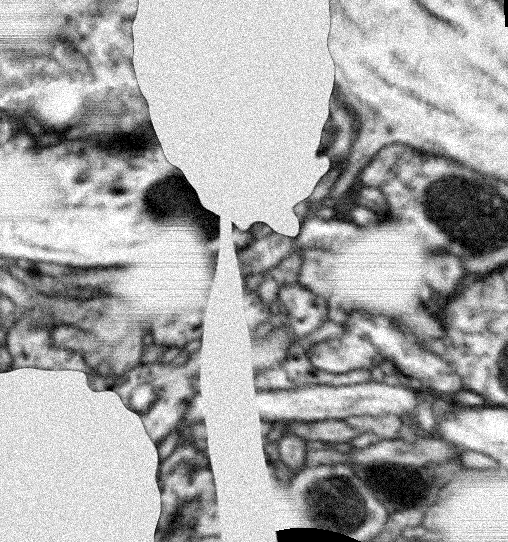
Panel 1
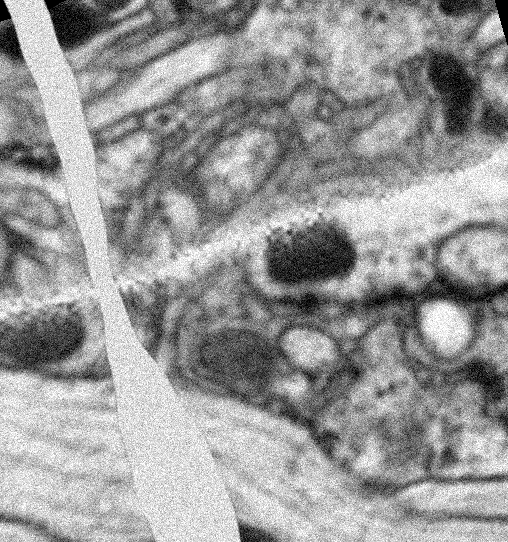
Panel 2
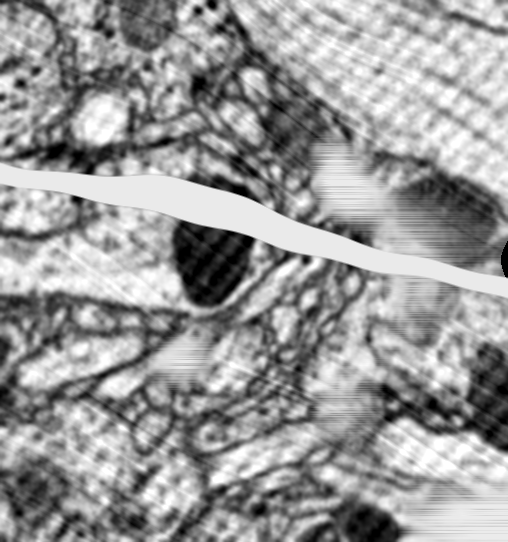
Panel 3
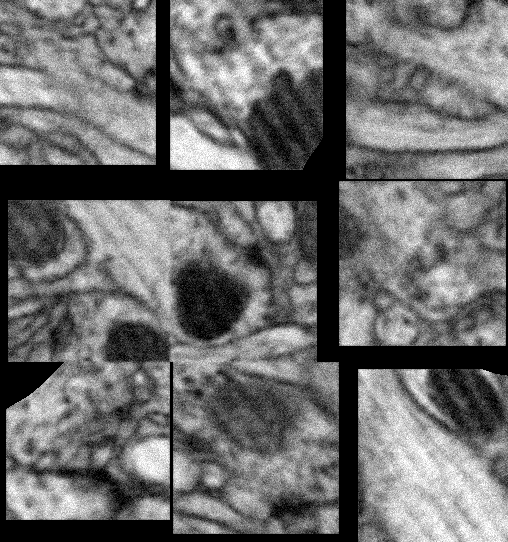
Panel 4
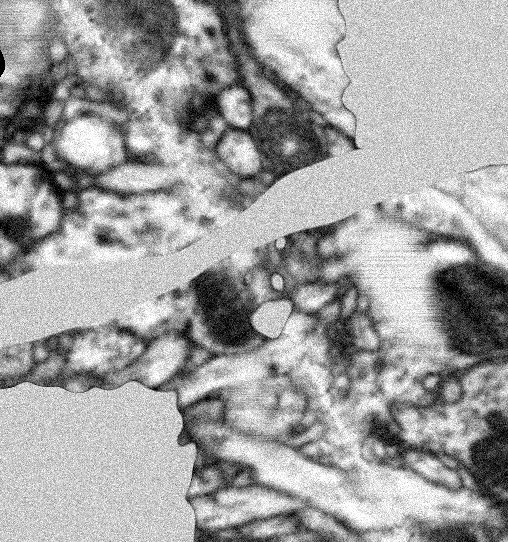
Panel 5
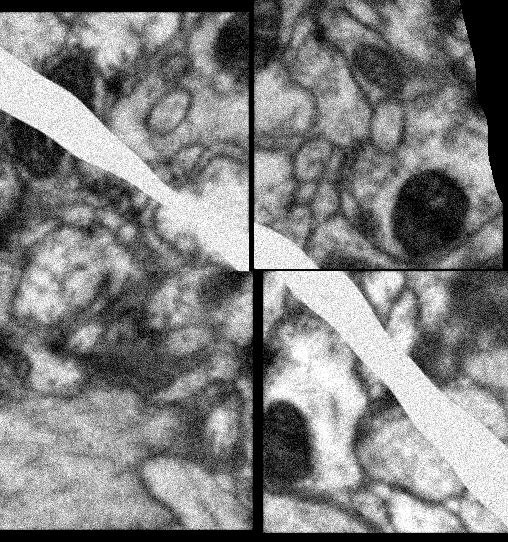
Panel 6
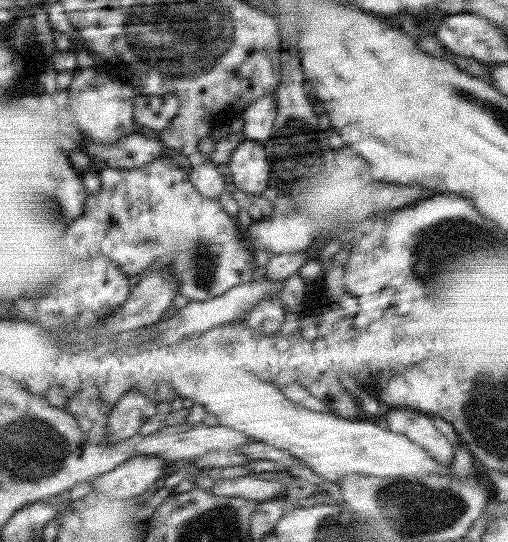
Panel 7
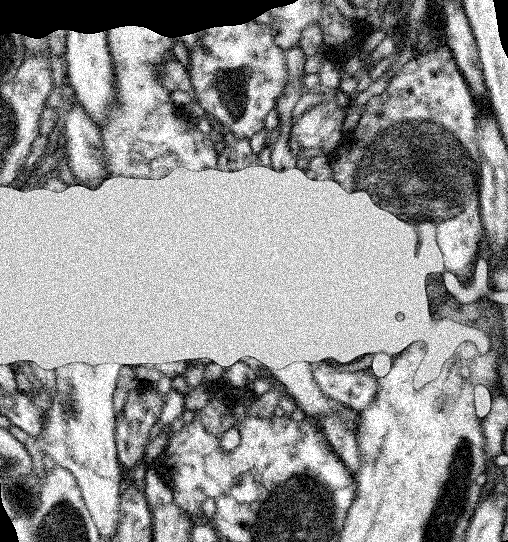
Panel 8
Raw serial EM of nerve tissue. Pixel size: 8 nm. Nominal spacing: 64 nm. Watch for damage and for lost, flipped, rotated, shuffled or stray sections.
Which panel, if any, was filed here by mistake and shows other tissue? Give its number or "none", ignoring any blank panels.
6

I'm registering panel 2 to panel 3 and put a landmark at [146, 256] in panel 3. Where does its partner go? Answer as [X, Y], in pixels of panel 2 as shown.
[370, 225]

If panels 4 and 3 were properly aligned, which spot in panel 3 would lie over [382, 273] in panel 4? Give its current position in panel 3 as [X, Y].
[90, 514]

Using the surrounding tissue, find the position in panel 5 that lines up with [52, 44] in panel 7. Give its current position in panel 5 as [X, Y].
[51, 78]

